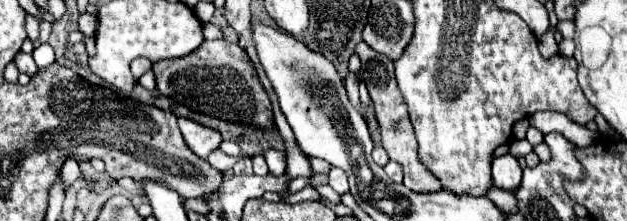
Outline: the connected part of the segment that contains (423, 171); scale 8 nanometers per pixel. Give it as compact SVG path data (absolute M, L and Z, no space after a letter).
M365 42L357 44L355 52L361 58L361 76L363 76L363 82L367 84L369 96L373 100L373 108L375 108L377 122L381 126L383 148L387 150L389 158L395 160L403 168L403 174L405 174L403 184L409 190L413 190L413 192L439 192L441 190L439 180L417 158L417 140L415 140L415 134L413 134L413 126L409 122L407 104L405 104L405 100L403 100L403 96L401 96L401 92L397 88L397 82L395 82L395 72L393 72L391 58L375 52Z

